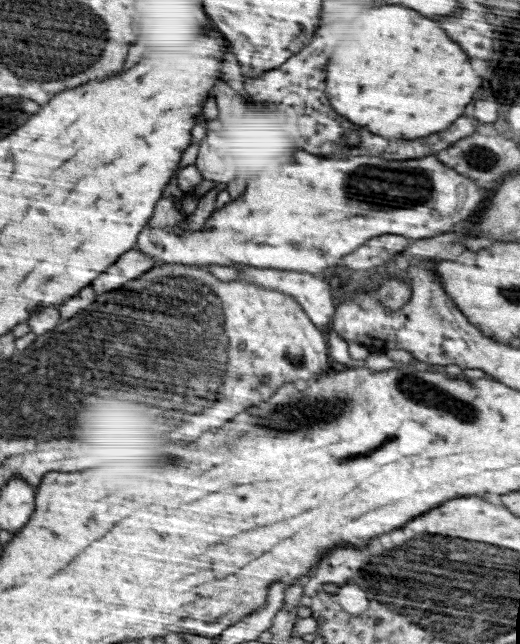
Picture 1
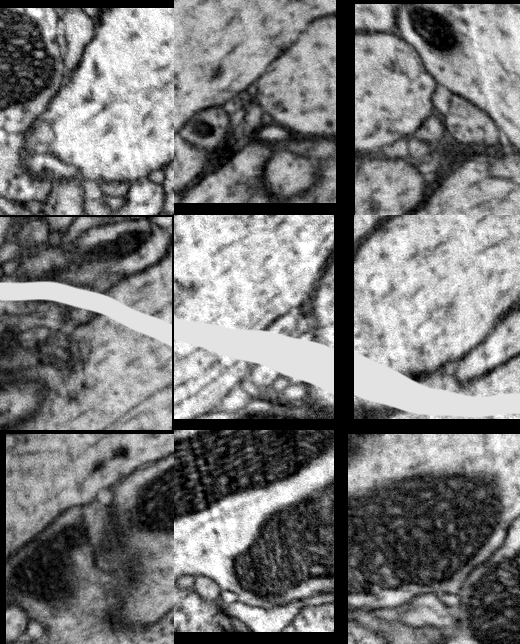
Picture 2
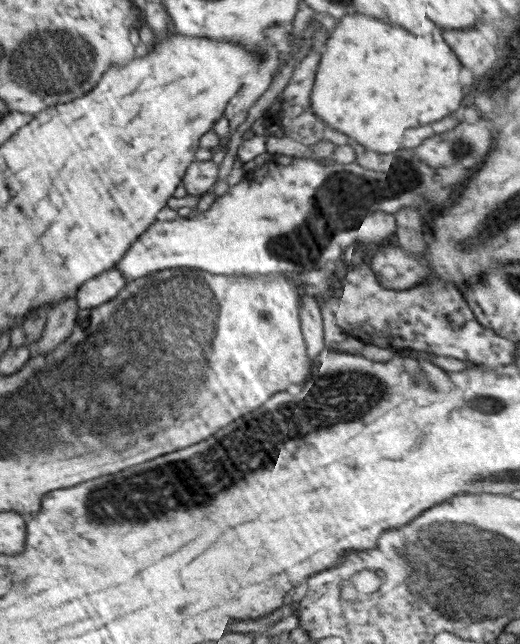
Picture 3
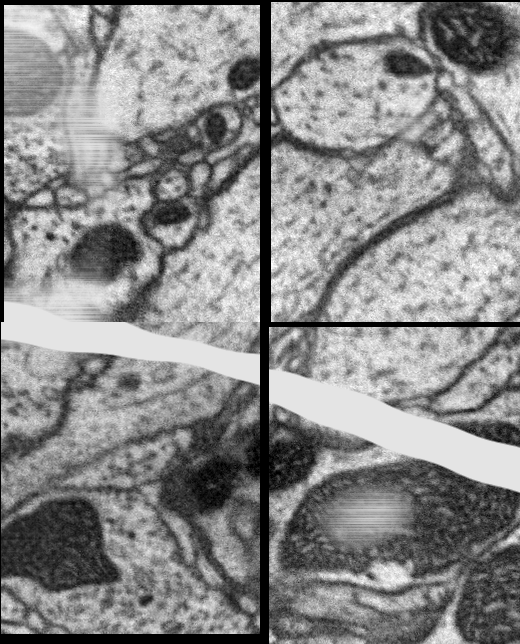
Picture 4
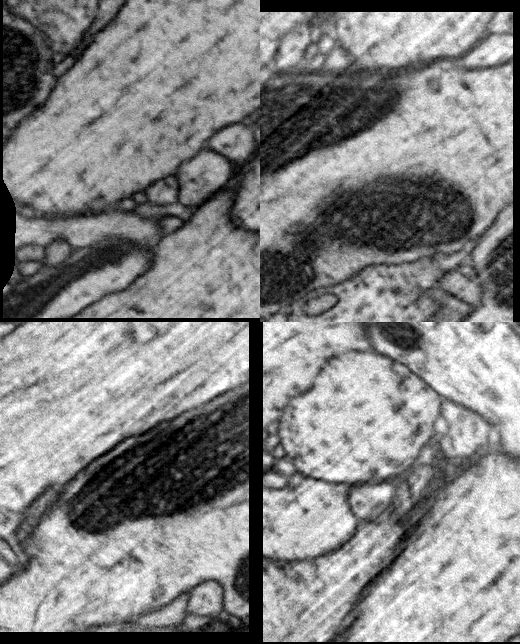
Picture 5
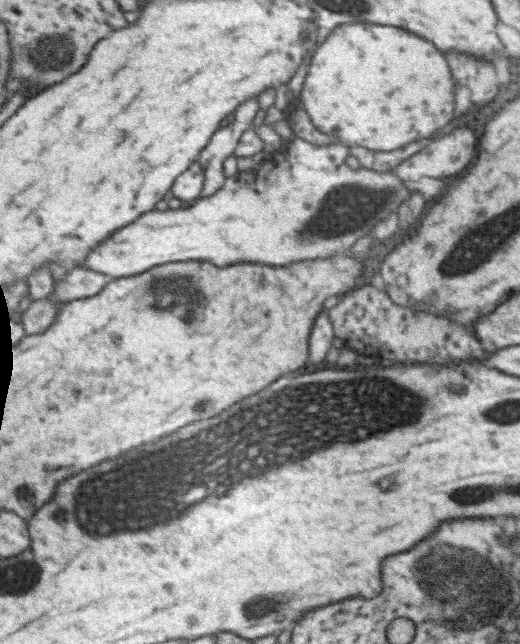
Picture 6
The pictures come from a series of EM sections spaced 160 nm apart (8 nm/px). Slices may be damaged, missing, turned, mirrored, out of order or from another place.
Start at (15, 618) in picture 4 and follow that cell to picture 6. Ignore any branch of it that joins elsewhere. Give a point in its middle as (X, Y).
(7, 537)

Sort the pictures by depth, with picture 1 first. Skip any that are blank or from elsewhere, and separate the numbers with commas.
1, 3, 6, 5, 2, 4

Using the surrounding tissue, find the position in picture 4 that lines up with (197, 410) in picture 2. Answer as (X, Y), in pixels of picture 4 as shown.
(219, 410)

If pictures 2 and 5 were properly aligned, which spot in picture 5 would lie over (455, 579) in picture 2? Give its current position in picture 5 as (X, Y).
(451, 247)

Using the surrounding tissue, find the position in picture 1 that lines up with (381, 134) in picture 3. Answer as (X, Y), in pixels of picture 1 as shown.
(388, 128)

